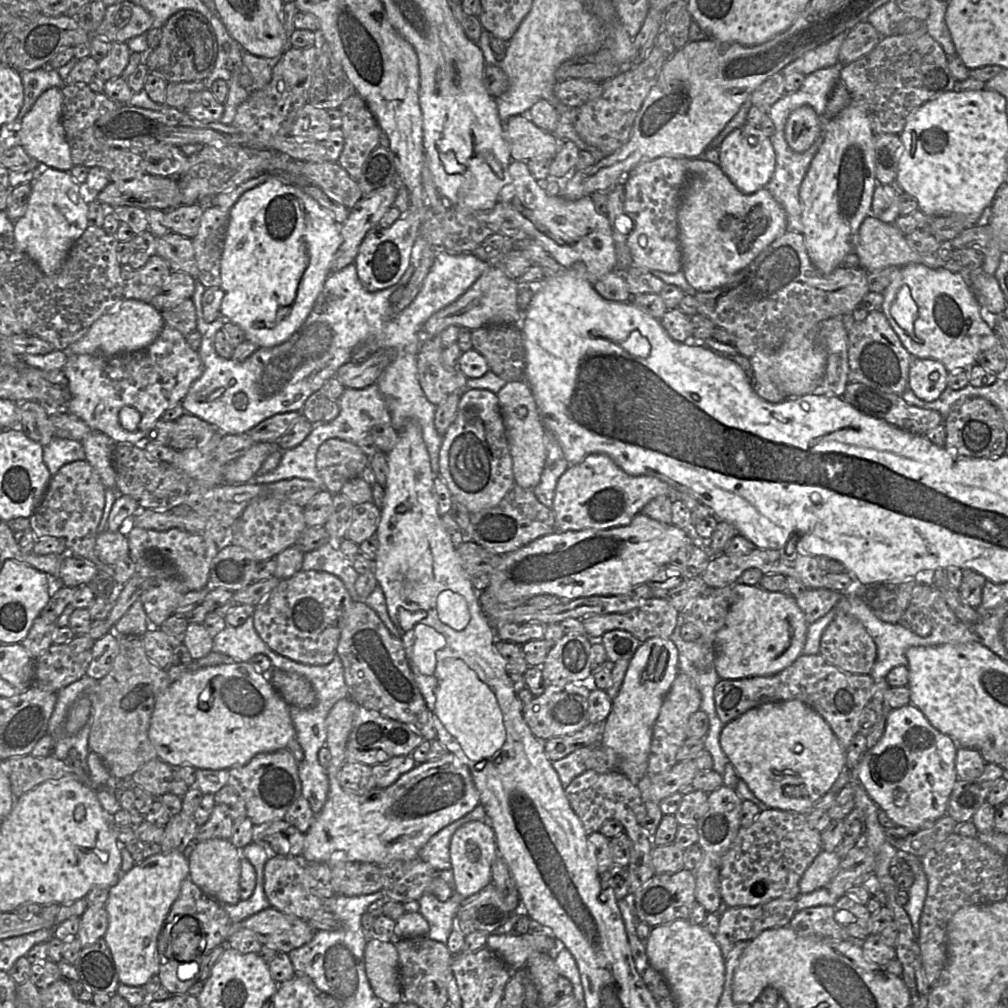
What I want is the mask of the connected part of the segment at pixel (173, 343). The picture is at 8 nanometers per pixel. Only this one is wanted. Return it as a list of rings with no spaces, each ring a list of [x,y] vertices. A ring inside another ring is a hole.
[[[165,324],[157,339],[138,351],[111,357],[70,354],[63,368],[71,394],[66,411],[83,420],[93,431],[108,435],[115,443],[143,446],[156,422],[165,411],[183,401],[203,371],[198,351],[189,346],[179,331]],[[125,406],[135,408],[141,415],[134,431],[127,431],[120,424],[119,412]]]

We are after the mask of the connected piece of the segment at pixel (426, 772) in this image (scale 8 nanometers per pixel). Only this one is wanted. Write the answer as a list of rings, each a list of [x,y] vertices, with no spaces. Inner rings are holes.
[[[350,697],[337,701],[330,709],[325,725],[325,746],[330,752],[327,771],[328,796],[321,811],[314,814],[305,833],[302,857],[309,862],[367,862],[386,866],[396,861],[412,861],[428,840],[449,824],[459,820],[480,804],[470,770],[456,756],[445,754],[436,761],[416,765],[391,786],[375,788],[366,794],[343,791],[337,780],[345,762],[346,745],[358,705]]]

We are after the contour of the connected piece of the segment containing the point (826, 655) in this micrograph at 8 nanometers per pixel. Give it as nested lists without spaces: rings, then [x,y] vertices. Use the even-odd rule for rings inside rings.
[[[837,612],[820,640],[821,656],[831,665],[851,674],[870,674],[877,647],[863,624],[845,612]]]

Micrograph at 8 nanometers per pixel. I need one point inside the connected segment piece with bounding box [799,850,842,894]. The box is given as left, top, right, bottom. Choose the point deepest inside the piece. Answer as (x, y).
(820, 872)

